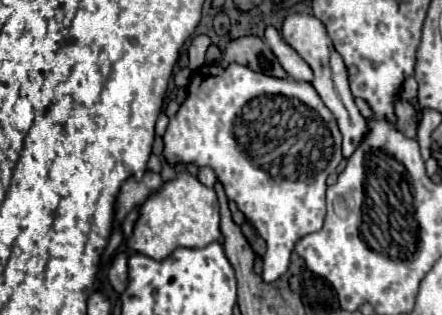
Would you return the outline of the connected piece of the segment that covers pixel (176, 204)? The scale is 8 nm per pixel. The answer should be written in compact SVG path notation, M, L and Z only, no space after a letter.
M181 171L175 179L161 185L141 207L133 235L127 239L129 251L143 253L151 259L165 259L177 247L207 247L221 239L219 231L219 203L213 189L205 187L189 171Z

